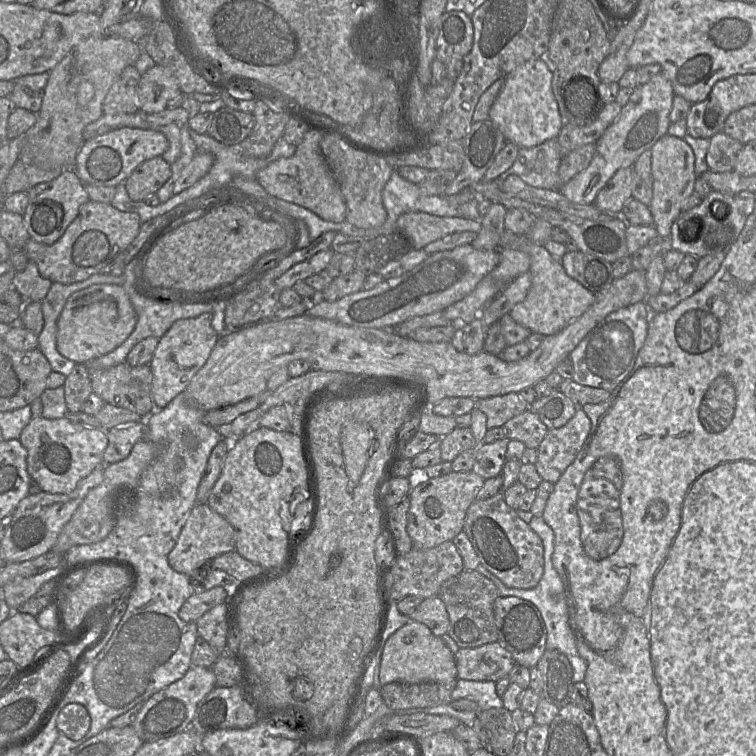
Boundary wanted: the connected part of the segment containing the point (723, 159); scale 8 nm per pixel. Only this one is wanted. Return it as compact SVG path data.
M724 132L715 134L709 140L710 144L706 154L708 169L718 173L733 171L737 154L743 144Z

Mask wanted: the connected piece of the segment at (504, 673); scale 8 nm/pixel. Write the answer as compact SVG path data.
M499 642L476 648L460 648L454 654L457 678L472 681L494 681L508 677L515 665L511 653Z

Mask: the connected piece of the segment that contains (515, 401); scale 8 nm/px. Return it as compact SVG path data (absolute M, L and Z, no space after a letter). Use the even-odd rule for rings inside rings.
M516 392L475 401L476 408L487 417L488 429L503 426L508 420L529 408L529 404Z

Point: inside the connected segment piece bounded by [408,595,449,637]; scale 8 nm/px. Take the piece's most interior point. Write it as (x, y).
(432, 612)

